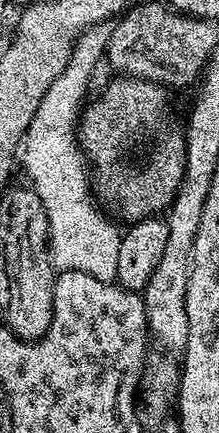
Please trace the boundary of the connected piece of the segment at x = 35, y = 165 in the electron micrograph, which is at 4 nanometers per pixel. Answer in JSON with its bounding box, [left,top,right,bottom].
[21,24,121,283]

